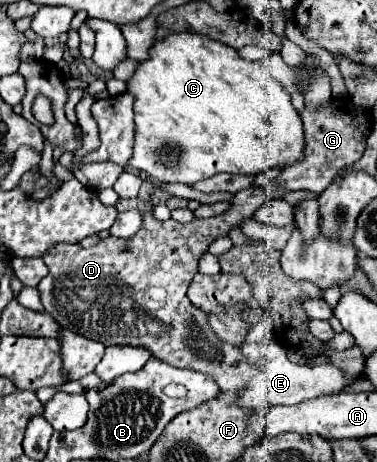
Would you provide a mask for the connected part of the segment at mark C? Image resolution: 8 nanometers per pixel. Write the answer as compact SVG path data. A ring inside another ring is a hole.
M171 33L161 43L153 43L149 55L127 83L127 91L135 95L137 125L133 155L127 167L161 183L193 185L215 173L259 175L277 167L285 169L305 157L301 117L289 93L271 77L261 61L245 61L235 49L195 33Z

